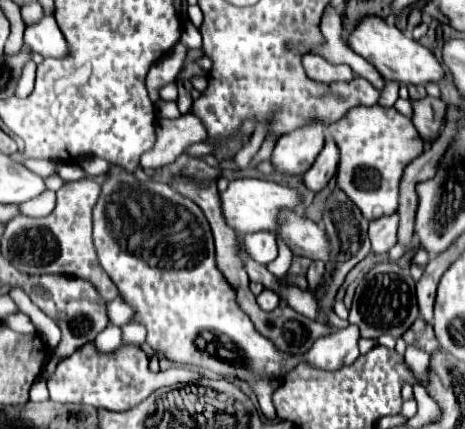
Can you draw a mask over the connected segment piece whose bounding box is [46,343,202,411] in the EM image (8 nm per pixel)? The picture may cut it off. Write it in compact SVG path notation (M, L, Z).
M86 343L84 347L76 349L70 357L62 359L54 371L54 375L46 381L50 399L58 403L88 403L98 409L110 409L110 411L126 411L138 403L142 403L148 395L152 395L156 389L174 385L176 381L192 381L202 377L200 373L192 373L172 367L166 371L150 371L148 357L140 347L118 347L110 353L100 353L94 343Z

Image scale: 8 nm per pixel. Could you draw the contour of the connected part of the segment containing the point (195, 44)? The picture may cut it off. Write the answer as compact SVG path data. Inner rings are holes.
M186 21L182 27L180 43L184 43L188 49L200 49L202 47L202 36L199 28L192 25L190 21Z

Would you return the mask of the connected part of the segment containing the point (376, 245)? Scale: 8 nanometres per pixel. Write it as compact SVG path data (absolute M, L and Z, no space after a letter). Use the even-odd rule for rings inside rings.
M398 215L390 217L380 217L376 221L370 221L370 241L372 241L372 251L374 253L388 253L396 245L396 229L398 229Z

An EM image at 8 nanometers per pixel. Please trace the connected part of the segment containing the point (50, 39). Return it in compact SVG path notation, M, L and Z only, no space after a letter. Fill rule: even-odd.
M44 17L36 25L26 27L26 45L30 45L44 59L64 59L70 55L70 47L54 17Z

